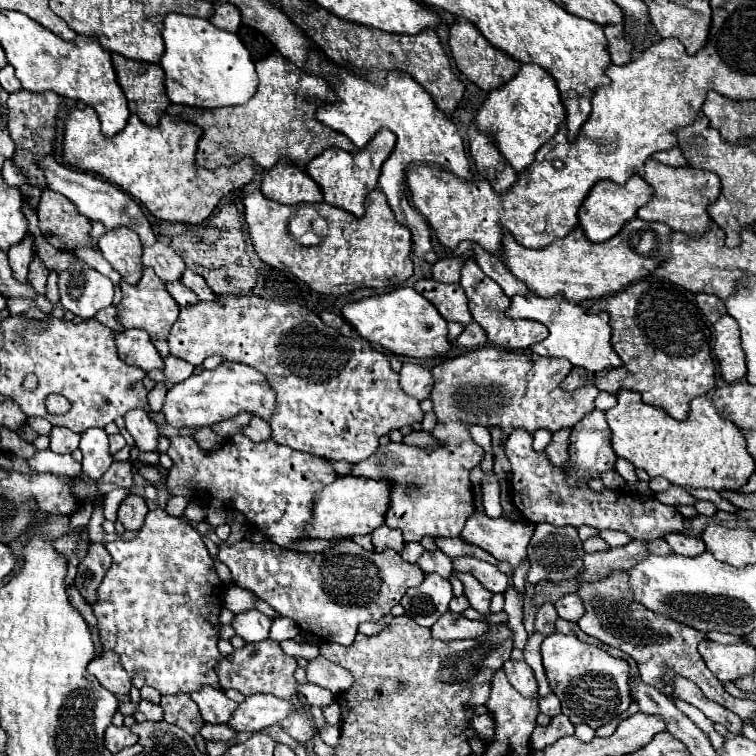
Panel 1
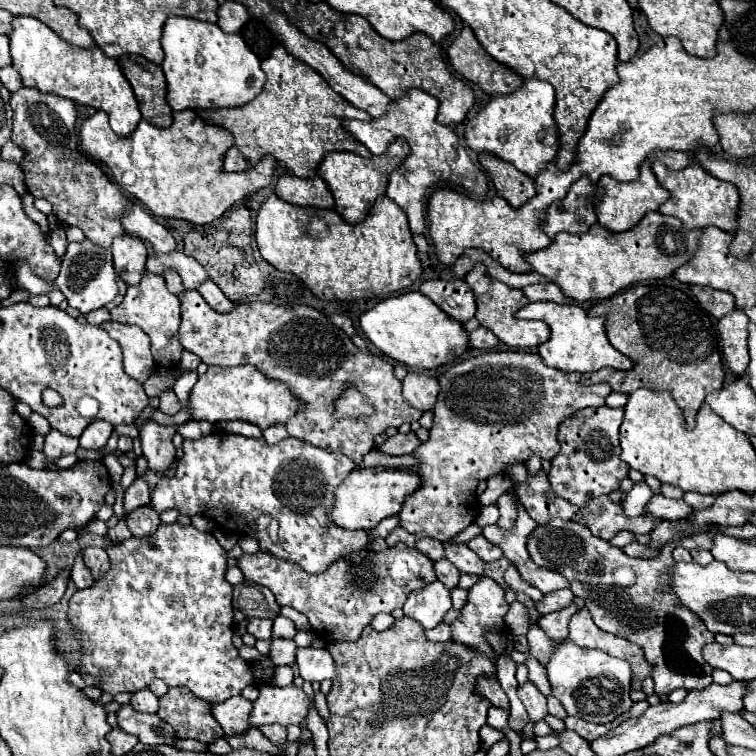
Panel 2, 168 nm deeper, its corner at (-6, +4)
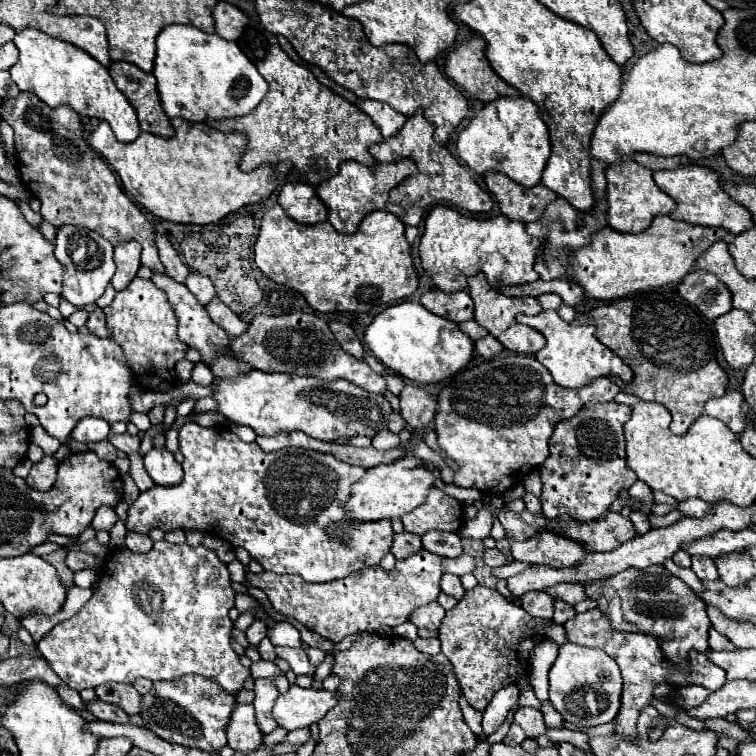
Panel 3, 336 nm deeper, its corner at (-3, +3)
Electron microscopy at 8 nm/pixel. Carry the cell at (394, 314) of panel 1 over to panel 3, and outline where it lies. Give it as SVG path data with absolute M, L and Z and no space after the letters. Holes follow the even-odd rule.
M411 300L393 304L377 314L367 326L363 340L367 350L371 350L371 354L377 356L387 368L421 384L439 382L457 374L473 356L473 342L467 334L463 334L453 322Z

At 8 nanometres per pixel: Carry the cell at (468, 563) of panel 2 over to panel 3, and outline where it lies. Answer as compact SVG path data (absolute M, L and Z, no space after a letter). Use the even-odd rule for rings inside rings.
M433 530L427 532L423 538L423 548L427 552L439 554L439 556L447 556L447 558L457 558L463 554L463 544L461 544L461 536L455 532L443 532L443 530Z

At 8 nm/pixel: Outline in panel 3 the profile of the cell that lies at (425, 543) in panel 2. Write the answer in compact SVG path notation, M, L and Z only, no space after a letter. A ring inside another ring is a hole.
M461 554L459 558L443 558L441 566L443 566L445 572L463 576L463 574L467 574L467 572L471 572L475 568L475 560L469 554Z

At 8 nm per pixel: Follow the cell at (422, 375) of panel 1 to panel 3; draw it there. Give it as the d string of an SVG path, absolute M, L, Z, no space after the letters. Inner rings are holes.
M405 384L403 392L399 394L401 400L401 416L405 418L407 424L415 428L415 432L427 428L435 416L437 402L429 392L425 392L419 386Z

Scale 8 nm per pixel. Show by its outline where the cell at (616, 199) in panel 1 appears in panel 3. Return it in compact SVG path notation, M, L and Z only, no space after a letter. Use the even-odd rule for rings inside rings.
M625 156L621 168L607 168L605 170L605 178L607 178L607 222L611 228L619 230L619 232L641 232L645 228L649 228L651 220L659 214L669 214L675 208L675 202L671 200L671 196L667 196L663 190L657 188L657 184L653 182L653 172L649 172L649 168L637 164L633 158Z

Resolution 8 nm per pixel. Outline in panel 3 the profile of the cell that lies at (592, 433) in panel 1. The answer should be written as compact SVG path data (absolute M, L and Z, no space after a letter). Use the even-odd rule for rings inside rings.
M595 402L579 410L577 416L561 420L549 440L549 458L541 464L541 506L549 518L569 514L575 520L587 522L609 510L621 490L631 488L637 474L625 464L623 424L631 416L631 406L617 402Z

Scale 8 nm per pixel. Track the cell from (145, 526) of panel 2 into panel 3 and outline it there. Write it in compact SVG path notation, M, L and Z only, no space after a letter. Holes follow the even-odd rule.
M127 532L125 546L127 546L131 552L147 552L147 550L153 546L153 540L149 538L149 534L141 534L141 532Z

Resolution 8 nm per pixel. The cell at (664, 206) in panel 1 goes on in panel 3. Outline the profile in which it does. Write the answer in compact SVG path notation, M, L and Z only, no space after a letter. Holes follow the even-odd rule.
M697 164L679 166L673 172L665 172L665 170L653 172L653 180L665 194L669 194L675 200L677 208L669 214L675 220L683 220L683 222L697 224L697 226L719 226L735 236L753 226L751 212L725 194L725 190L721 188L719 176L709 168L703 168Z

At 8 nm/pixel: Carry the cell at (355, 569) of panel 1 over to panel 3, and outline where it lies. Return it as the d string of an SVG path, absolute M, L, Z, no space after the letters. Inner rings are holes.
M419 550L405 560L399 560L393 570L371 566L325 584L309 584L293 574L255 574L251 570L245 574L245 580L249 586L259 588L267 594L275 612L299 620L303 626L331 642L341 642L343 638L363 630L377 632L381 626L395 628L409 620L413 608L435 600L441 592L441 560L443 558L437 554Z

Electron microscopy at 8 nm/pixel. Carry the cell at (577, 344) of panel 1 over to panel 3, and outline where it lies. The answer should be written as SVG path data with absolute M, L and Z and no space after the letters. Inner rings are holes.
M543 310L543 312L535 314L535 316L517 314L517 322L527 324L527 326L539 330L547 338L545 348L541 348L535 354L535 358L551 372L553 380L559 386L581 388L583 384L589 384L593 378L607 376L607 374L619 376L623 382L631 382L631 378L633 378L631 368L627 364L623 364L623 360L615 352L611 352L605 344L601 344L595 338L595 326L589 326L589 324L569 324L569 322L561 320L561 316L555 310Z

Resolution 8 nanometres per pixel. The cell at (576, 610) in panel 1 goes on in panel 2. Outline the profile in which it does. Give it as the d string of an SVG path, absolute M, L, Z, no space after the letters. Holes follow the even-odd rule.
M560 589L560 591L552 591L552 593L546 593L542 597L542 601L536 601L534 607L540 615L548 615L548 613L554 613L554 611L560 611L562 607L570 605L574 599L572 591L570 589Z

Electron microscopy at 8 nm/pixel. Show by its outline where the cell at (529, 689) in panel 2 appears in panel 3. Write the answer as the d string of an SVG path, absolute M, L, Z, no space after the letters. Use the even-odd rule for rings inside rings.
M525 706L525 708L519 708L513 716L513 722L519 724L527 738L537 738L541 734L545 734L545 722L543 722L543 714L541 710L537 708L531 708L531 706Z

